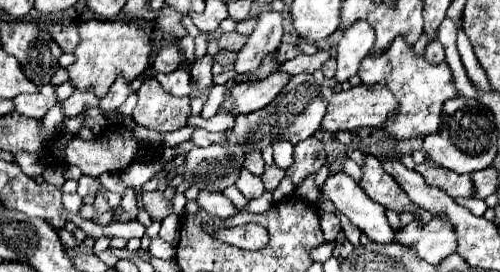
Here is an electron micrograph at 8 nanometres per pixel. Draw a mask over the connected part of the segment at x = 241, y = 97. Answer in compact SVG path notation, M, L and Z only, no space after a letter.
M275 69L261 81L245 81L233 85L231 95L235 99L237 113L243 115L267 107L279 95L279 91L289 83L289 79L291 79L289 73Z

